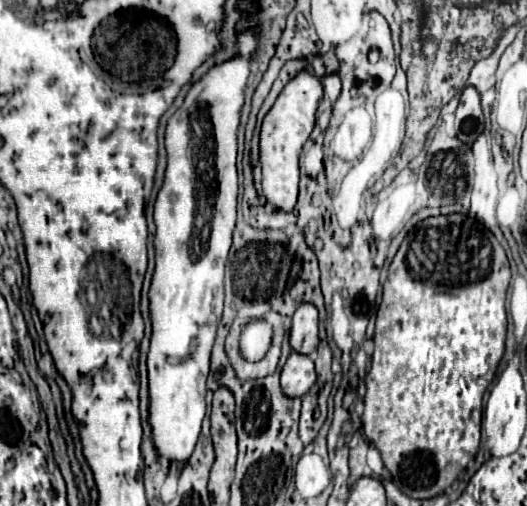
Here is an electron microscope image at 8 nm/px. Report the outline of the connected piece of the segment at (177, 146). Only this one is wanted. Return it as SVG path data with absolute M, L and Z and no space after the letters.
M239 34L237 40L237 50L239 56L223 62L215 68L211 68L199 82L195 82L183 102L183 106L169 118L167 130L165 130L165 146L167 146L167 172L165 172L165 182L163 188L157 194L157 202L155 202L155 224L157 224L157 234L155 234L155 274L151 280L151 288L149 288L149 310L151 310L151 326L153 326L153 334L151 334L151 348L147 354L147 372L149 372L149 426L153 432L153 446L155 452L159 456L159 460L167 460L167 462L175 462L177 468L181 470L183 466L187 466L189 456L193 454L193 448L197 444L199 432L201 432L201 422L205 416L205 380L209 374L209 356L211 356L211 348L215 342L215 334L217 334L217 326L221 322L221 312L223 312L223 274L225 274L225 262L227 262L227 254L231 248L231 234L235 228L235 208L237 208L237 168L235 168L235 156L237 156L237 126L239 126L239 110L243 106L243 90L247 86L249 80L249 54L253 54L253 50L257 48L257 38L253 38L253 34Z

